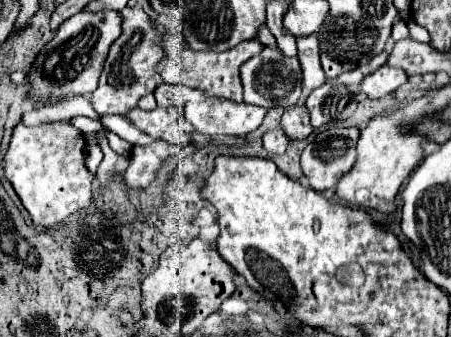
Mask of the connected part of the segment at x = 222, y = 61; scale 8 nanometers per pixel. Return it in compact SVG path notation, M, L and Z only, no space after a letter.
M249 41L249 43L241 43L237 47L233 47L233 51L223 51L223 53L215 53L215 51L193 51L193 49L185 49L183 51L183 63L181 63L181 77L179 83L191 89L199 89L203 91L207 97L225 97L233 103L241 103L243 101L243 87L241 87L241 77L239 77L239 65L257 55L261 51L261 43L259 41Z

